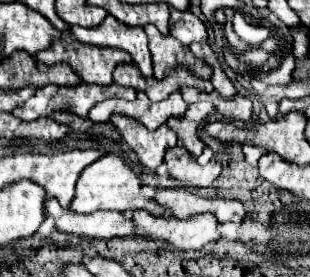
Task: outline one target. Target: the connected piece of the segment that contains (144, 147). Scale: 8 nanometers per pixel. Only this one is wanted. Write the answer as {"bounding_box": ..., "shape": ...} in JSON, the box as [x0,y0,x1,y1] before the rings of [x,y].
{"bounding_box":[111,114,177,170],"shape":[[[113,114],[111,122],[149,170],[155,170],[163,162],[165,152],[177,144],[177,136],[167,124],[161,124],[157,130],[147,130],[141,122],[123,114]]]}

